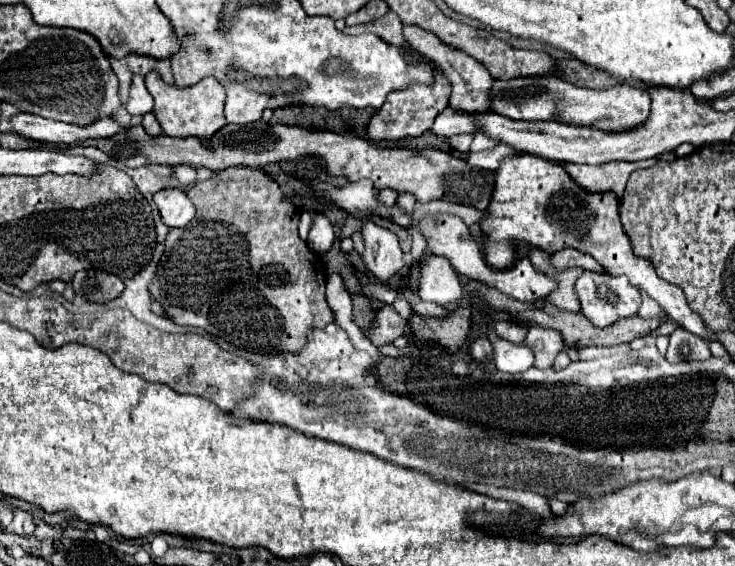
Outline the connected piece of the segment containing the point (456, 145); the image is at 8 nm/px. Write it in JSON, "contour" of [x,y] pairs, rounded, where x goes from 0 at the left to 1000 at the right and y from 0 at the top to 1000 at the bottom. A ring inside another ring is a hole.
{"contour":[[[637,237],[612,240],[610,251],[612,251],[612,258],[615,258],[618,265],[623,265],[623,269],[637,269],[637,261],[639,261],[639,254],[642,254],[642,240],[637,240]]]}

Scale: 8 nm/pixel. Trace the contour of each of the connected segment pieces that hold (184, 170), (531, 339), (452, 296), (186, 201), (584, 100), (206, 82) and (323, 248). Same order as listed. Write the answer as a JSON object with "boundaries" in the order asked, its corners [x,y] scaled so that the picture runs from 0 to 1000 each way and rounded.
{"boundaries":[[[[245,290],[245,293],[231,293],[231,297],[234,297],[234,307],[242,314],[248,332],[256,332],[259,325],[264,325],[264,318],[267,318],[267,297],[264,293]]],[[[724,576],[718,594],[710,604],[713,611],[718,611],[727,622],[727,647],[729,650],[748,650],[756,625],[762,618],[767,618],[765,608],[765,594],[754,583],[740,583],[732,576]]],[[[580,449],[574,456],[574,488],[569,523],[574,530],[590,534],[596,541],[620,537],[629,530],[629,505],[620,477],[612,459],[590,449]]],[[[245,332],[215,336],[210,343],[210,357],[218,371],[223,396],[231,403],[250,403],[267,382],[264,360]]],[[[754,131],[672,141],[667,155],[667,191],[699,212],[756,212],[778,223],[805,223],[819,233],[849,233],[873,223],[884,205],[884,166],[857,148],[827,159],[805,159],[776,148]]],[[[215,127],[199,131],[199,155],[210,173],[210,201],[220,223],[220,230],[231,240],[269,240],[283,247],[294,226],[307,219],[302,201],[305,191],[305,155],[291,138],[278,138],[261,152],[239,152],[226,148]]],[[[435,378],[435,382],[427,389],[424,403],[422,403],[419,431],[422,431],[422,438],[424,438],[427,445],[441,449],[441,445],[446,445],[446,442],[452,438],[452,428],[454,428],[452,396],[449,396],[449,389],[446,389],[441,378]]]]}

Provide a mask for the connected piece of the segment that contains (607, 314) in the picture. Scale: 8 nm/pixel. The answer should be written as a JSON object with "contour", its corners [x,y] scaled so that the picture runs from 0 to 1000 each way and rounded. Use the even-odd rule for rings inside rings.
{"contour":[[[795,477],[792,488],[781,502],[781,512],[789,530],[789,555],[797,558],[811,580],[822,580],[841,565],[863,558],[873,537],[871,516],[863,505],[857,505],[852,488],[830,488],[824,481]]]}

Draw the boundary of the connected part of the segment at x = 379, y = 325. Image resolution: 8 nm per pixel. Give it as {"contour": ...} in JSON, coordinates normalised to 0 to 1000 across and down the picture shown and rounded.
{"contour":[[[522,541],[520,548],[512,551],[512,562],[495,583],[495,594],[506,608],[520,611],[520,608],[533,608],[550,587],[552,587],[552,565],[533,541]]]}

